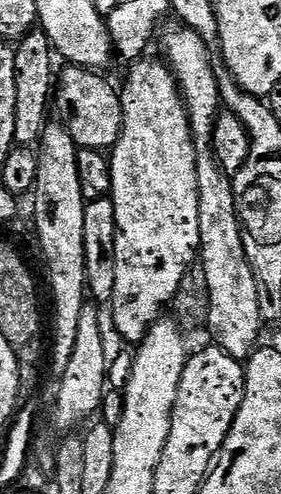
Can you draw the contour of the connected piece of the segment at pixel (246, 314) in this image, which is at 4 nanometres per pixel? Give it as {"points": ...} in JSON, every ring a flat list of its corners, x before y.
{"points":[[180,25,179,30,171,30,167,35,164,33,163,54,176,82,179,83,179,92,183,95,183,104,187,107,191,135,197,155,197,188,199,189,199,254,201,265,205,272,205,280,209,280,209,316,207,317,206,329,211,330,214,345,224,350,229,356,240,360,246,360,260,345,259,329,265,326,261,316,261,308,257,304,257,280,253,280,253,268,249,268,249,260,245,256,245,244,243,243,243,228,239,224,239,213,235,207,235,193,231,187,232,175,225,173,221,164,215,158,211,150,213,144,213,128,215,117,221,112,219,100,219,85,217,76,211,67,211,55,207,52,207,45,189,27]]}

